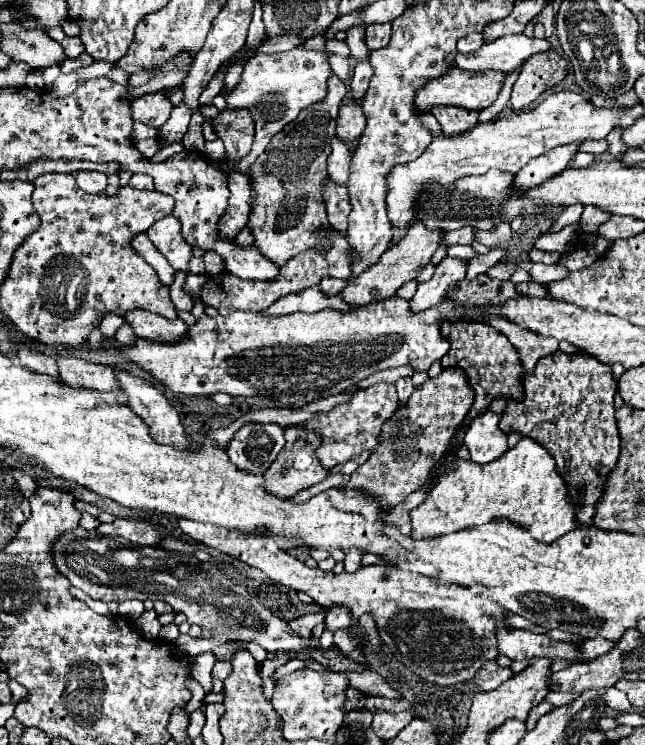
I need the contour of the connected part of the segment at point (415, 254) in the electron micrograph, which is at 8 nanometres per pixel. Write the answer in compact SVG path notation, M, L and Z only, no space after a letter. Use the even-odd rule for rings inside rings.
M416 222L414 226L410 226L406 230L406 236L392 248L388 248L382 258L372 266L372 268L366 268L360 276L356 278L350 278L346 282L346 288L340 292L340 296L346 300L346 304L350 306L368 306L368 304L374 304L376 300L384 300L384 298L390 298L396 294L396 290L408 282L408 280L416 280L416 276L424 270L426 264L430 264L434 252L438 250L440 246L440 240L444 236L444 230L428 230L424 228L422 222Z

